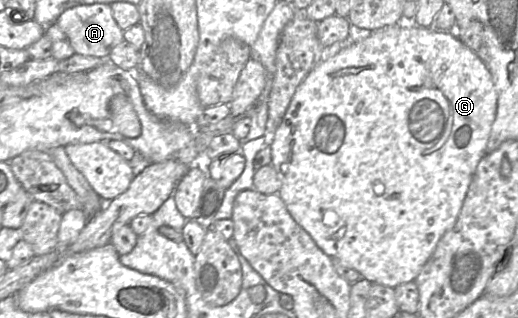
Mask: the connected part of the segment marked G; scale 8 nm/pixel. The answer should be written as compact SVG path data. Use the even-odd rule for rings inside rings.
M400 22L373 32L354 31L351 40L326 54L297 87L283 119L273 132L270 164L281 182L278 195L291 217L326 255L339 259L371 283L395 288L416 279L441 237L454 226L476 167L485 155L496 117L497 92L486 63L454 31Z

